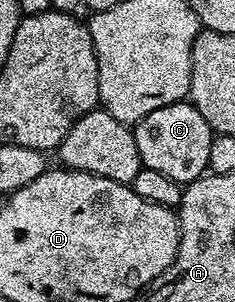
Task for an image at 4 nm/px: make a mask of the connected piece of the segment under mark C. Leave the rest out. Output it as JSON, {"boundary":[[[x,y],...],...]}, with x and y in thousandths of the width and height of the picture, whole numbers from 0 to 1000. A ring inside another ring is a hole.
{"boundary":[[[809,338],[672,351],[672,364],[638,364],[621,391],[574,411],[562,440],[609,553],[672,563],[672,576],[740,589],[740,603],[770,616],[885,570],[894,470],[911,440],[877,391],[860,391],[860,377],[843,377],[843,364]]]}

